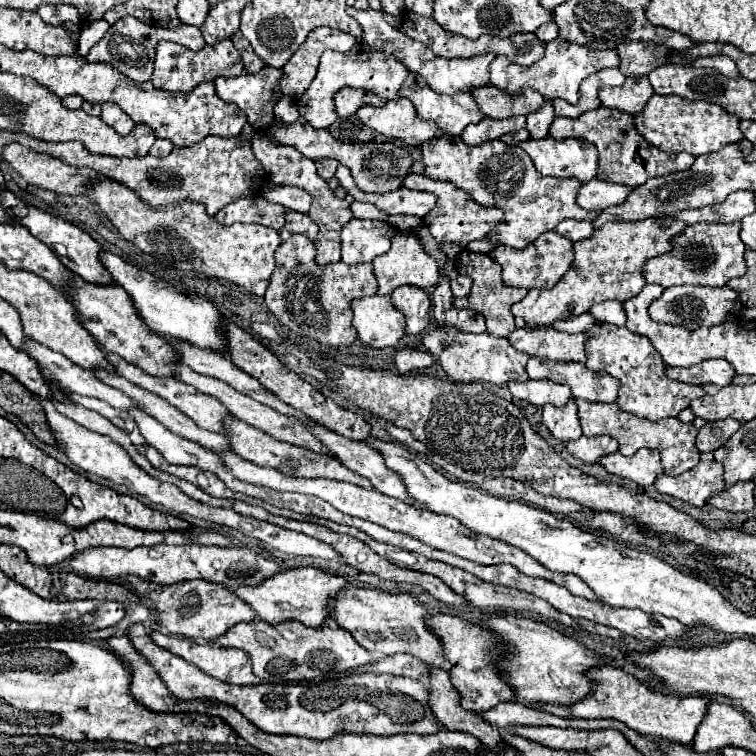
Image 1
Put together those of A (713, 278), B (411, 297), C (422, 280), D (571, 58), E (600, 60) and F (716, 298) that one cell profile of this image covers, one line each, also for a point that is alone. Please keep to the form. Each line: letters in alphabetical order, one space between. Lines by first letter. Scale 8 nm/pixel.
A
B
C
D E
F

